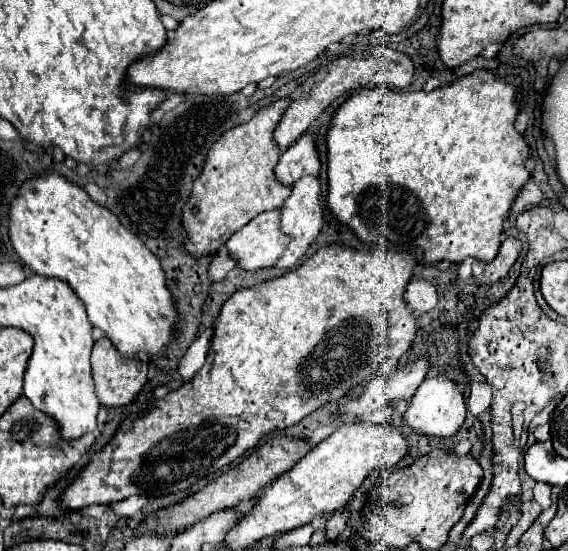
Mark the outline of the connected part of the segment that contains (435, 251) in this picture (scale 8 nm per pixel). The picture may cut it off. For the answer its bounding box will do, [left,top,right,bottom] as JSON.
[325,70,529,264]

